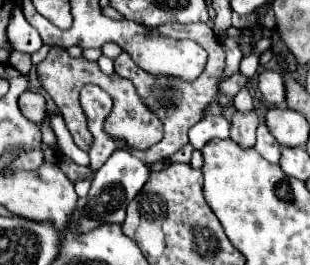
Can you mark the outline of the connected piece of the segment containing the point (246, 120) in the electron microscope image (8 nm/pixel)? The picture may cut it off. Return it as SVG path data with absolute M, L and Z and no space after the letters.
M253 110L249 114L235 112L233 120L231 120L231 140L237 142L241 148L253 148L257 124L259 124L259 120Z

